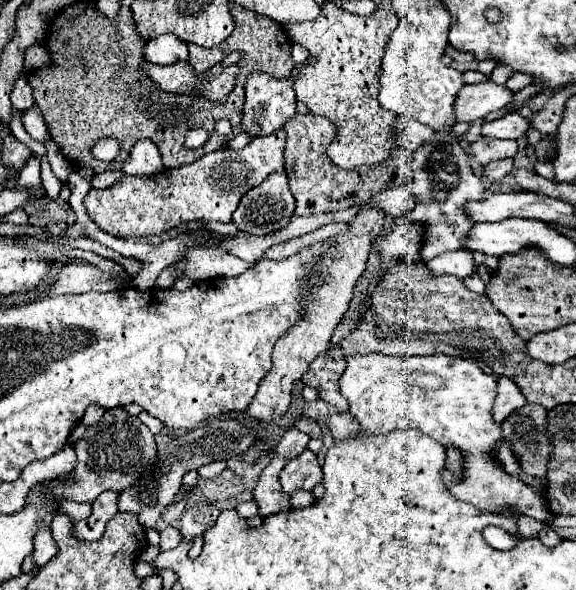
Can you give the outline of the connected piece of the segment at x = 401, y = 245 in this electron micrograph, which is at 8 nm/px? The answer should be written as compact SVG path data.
M399 218L395 228L393 228L393 232L379 242L383 272L387 270L387 264L391 260L395 260L395 258L411 260L411 262L421 262L421 256L419 256L421 240L423 240L421 228L407 224L405 218Z

